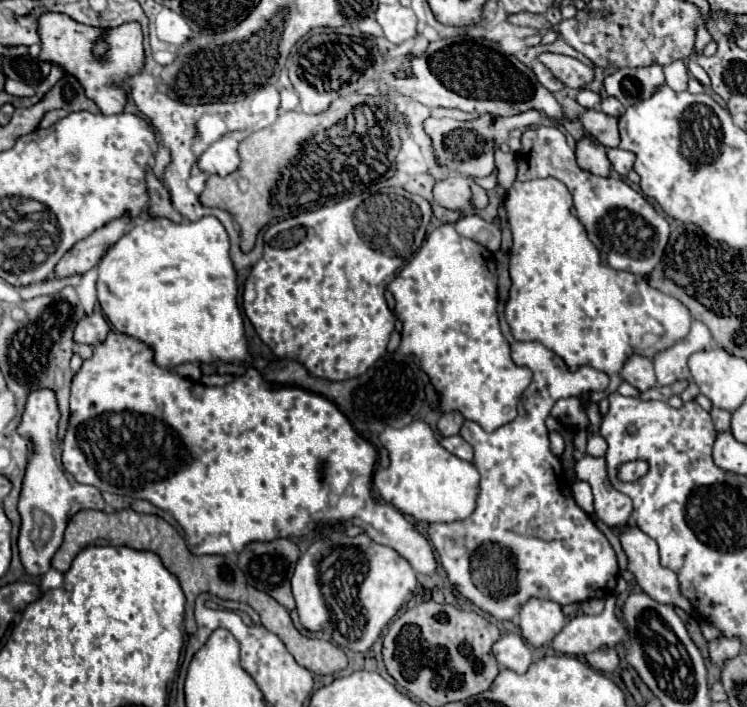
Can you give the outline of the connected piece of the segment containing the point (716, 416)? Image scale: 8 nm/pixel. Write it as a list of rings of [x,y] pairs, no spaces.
[[[712,409],[712,421],[714,421],[714,427],[718,433],[724,433],[724,431],[730,431],[730,411],[722,411],[722,409]]]

